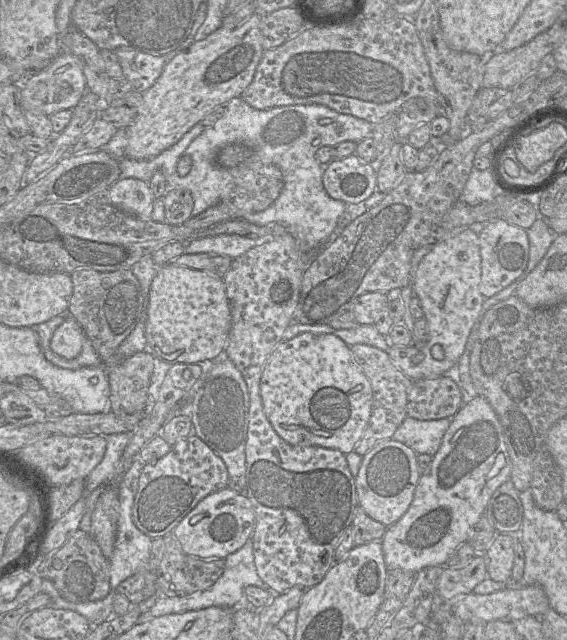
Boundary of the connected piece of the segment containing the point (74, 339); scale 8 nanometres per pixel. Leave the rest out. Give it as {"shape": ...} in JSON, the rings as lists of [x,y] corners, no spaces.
{"shape":[[[67,314],[51,338],[51,349],[63,358],[74,359],[80,354],[85,340],[87,336],[77,320]]]}

